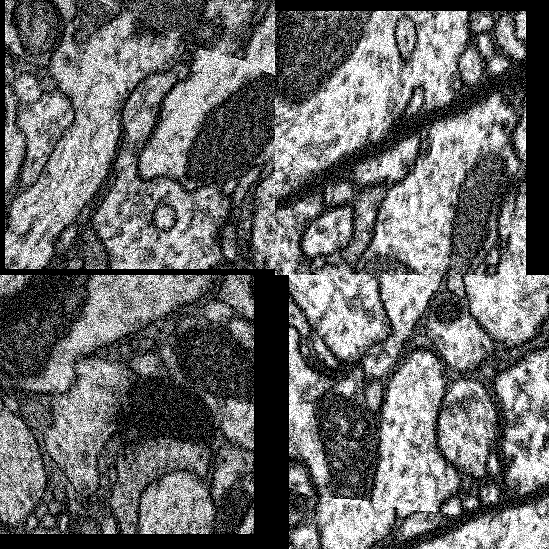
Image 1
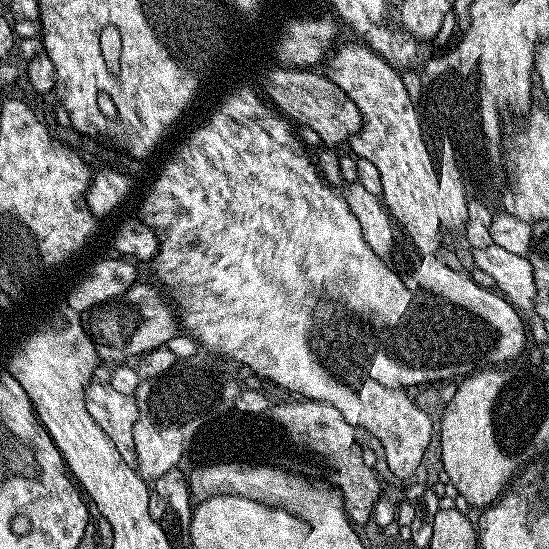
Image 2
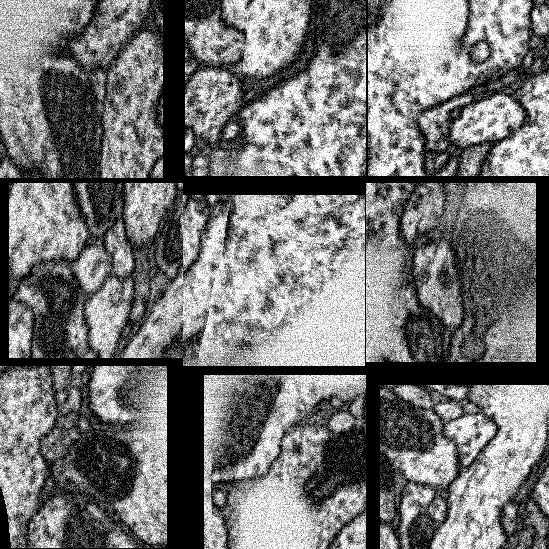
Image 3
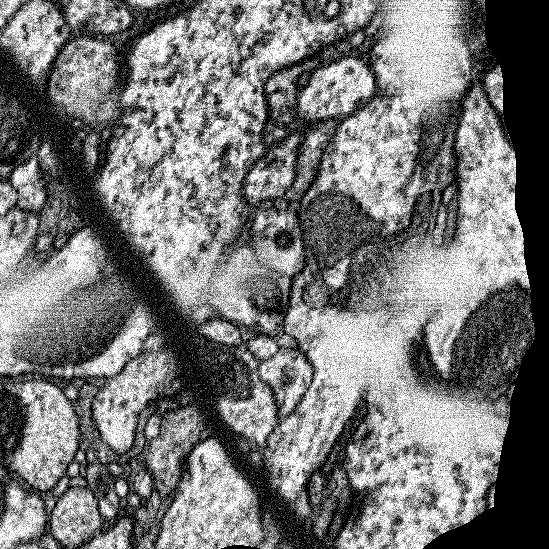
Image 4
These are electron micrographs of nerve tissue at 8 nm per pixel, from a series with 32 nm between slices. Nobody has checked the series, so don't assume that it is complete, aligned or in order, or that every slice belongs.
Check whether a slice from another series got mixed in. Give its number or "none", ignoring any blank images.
none

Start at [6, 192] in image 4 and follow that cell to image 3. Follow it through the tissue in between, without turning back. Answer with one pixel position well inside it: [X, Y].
[92, 267]

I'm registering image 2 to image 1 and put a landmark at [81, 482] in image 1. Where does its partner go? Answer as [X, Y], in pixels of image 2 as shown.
[407, 465]

